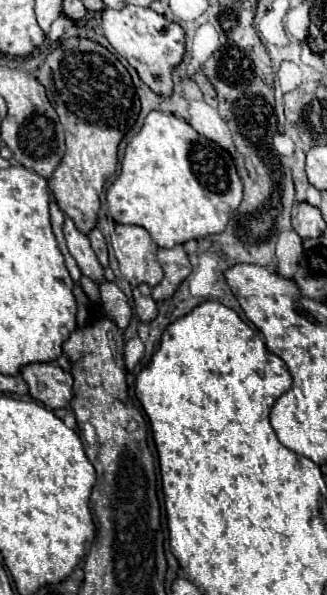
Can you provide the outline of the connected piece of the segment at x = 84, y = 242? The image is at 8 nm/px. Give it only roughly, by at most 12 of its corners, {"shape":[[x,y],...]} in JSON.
{"shape":[[70,218],[64,220],[64,238],[82,274],[104,280],[102,266]]}

